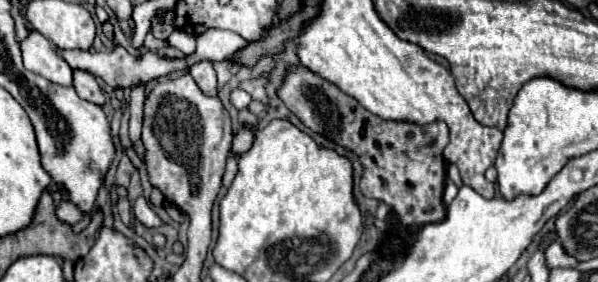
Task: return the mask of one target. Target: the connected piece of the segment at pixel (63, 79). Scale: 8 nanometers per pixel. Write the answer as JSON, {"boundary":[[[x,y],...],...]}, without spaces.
{"boundary":[[[30,30],[20,42],[24,66],[60,86],[72,86],[72,68],[54,52],[54,44],[38,30]]]}

